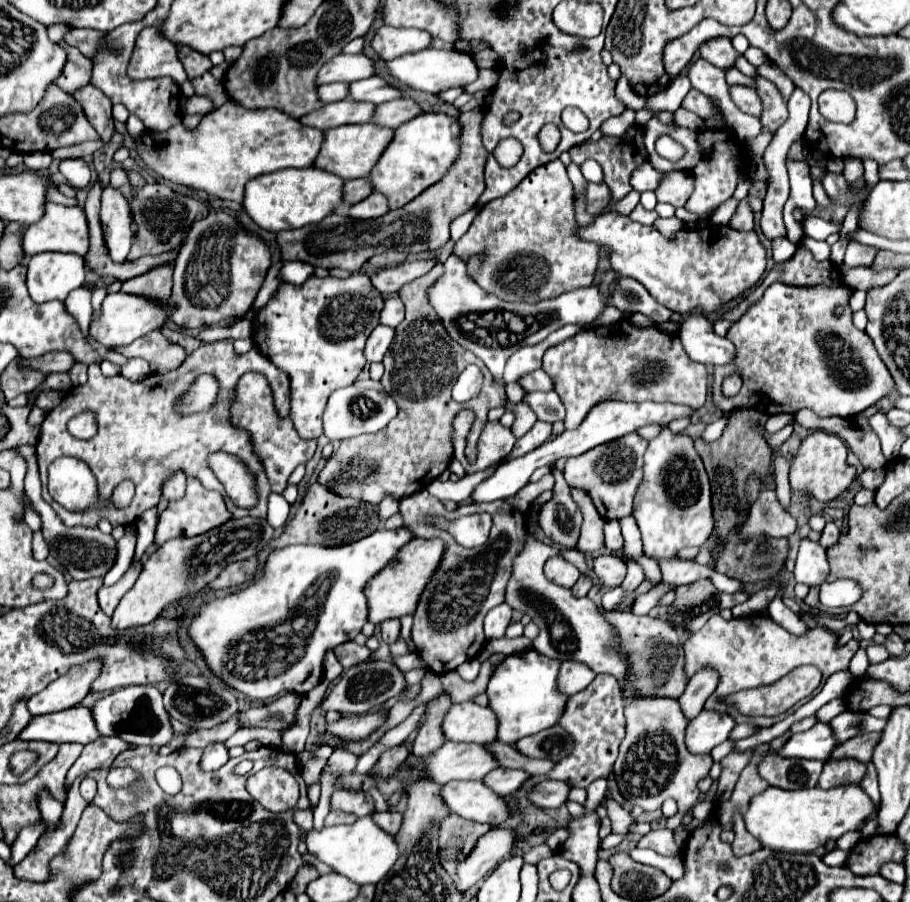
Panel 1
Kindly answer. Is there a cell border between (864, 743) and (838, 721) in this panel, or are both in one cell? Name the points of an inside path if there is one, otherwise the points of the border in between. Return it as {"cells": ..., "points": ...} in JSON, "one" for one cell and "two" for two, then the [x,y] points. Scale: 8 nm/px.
{"cells":"two","points":[[847,740],[849,740],[849,738],[854,738],[859,734],[873,732],[880,733]]}

